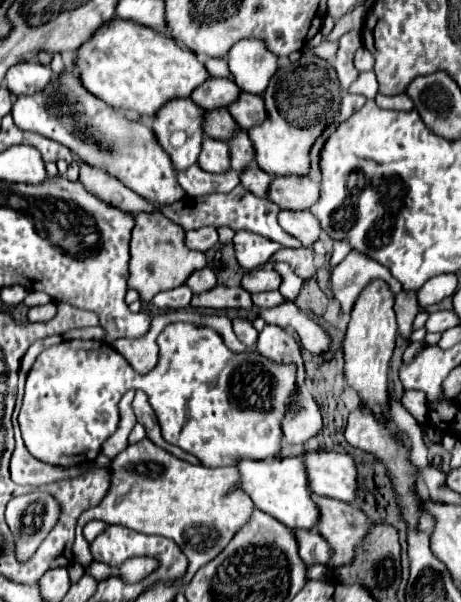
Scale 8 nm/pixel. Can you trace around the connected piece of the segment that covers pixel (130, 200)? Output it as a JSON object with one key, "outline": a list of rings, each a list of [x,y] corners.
{"outline":[[[80,161],[80,177],[78,181],[84,185],[86,191],[102,199],[104,203],[124,211],[124,213],[154,213],[160,211],[156,205],[146,201],[144,197],[138,197],[132,189],[116,181],[116,177],[108,175],[102,169],[96,169],[84,161]]]}

